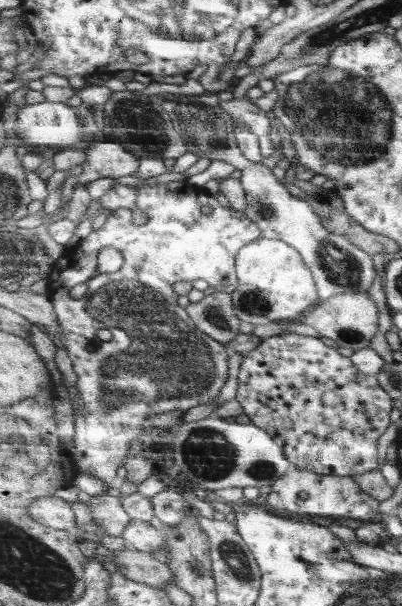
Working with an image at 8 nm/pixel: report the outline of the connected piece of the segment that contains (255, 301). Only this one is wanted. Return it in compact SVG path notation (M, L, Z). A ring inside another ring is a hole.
M261 237L246 245L239 253L237 271L240 286L233 293L234 307L244 322L260 326L272 321L296 321L322 301L312 268L300 250L287 241Z

